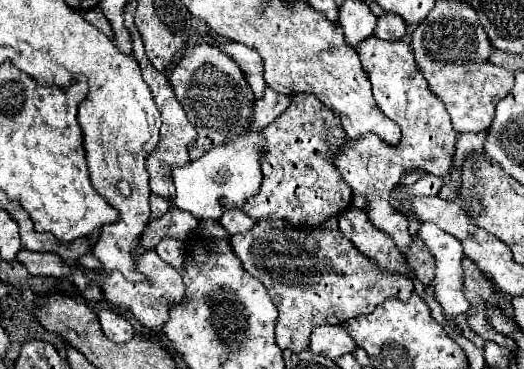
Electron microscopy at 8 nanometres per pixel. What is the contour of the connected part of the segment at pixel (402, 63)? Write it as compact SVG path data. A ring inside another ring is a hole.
M369 37L357 45L357 53L373 85L373 97L379 109L401 127L403 139L397 147L389 147L371 133L357 141L347 139L335 157L335 165L339 167L343 179L349 183L353 193L363 195L369 201L367 215L371 223L389 233L397 249L405 255L411 243L407 219L393 211L393 207L389 205L389 193L399 183L401 175L407 171L421 169L437 177L447 177L451 169L451 155L455 151L457 133L451 125L451 117L445 105L429 91L429 85L413 59L413 49L409 43L381 41L377 37Z

